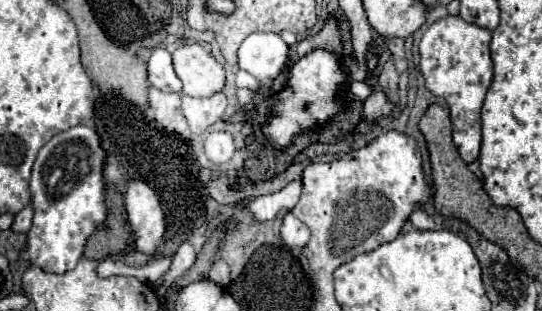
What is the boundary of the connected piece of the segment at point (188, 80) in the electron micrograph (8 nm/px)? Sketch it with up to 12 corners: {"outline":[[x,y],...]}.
{"outline":[[201,44],[177,48],[183,94],[205,98],[225,86],[225,68]]}

